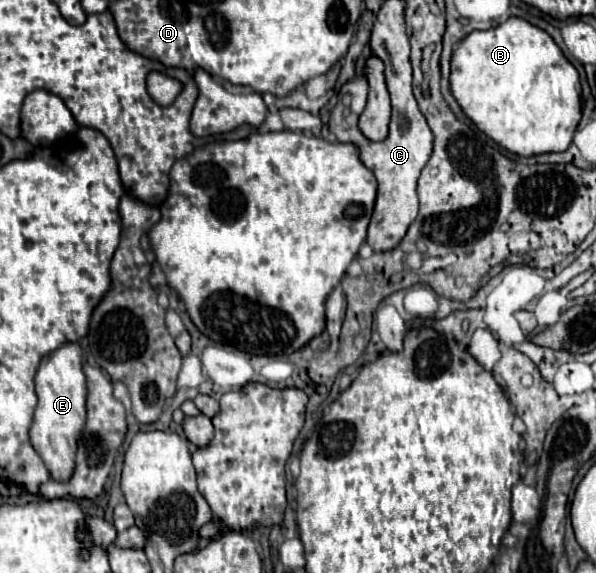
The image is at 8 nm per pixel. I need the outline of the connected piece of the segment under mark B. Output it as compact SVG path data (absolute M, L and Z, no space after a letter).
M518 17L462 39L452 55L450 87L478 129L520 157L568 149L580 121L578 71L546 31Z

